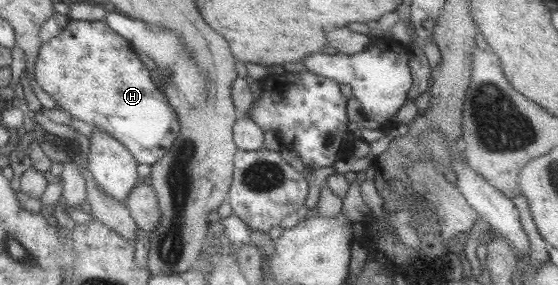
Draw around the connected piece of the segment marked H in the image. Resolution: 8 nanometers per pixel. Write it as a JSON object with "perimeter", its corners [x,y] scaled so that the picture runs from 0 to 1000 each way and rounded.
{"perimeter":[[[125,70],[106,123],[73,154],[57,256],[73,312],[91,333],[102,372],[133,414],[179,446],[203,477],[237,537],[247,572],[281,572],[323,470],[319,404],[285,316],[271,246],[249,211],[247,182],[235,151],[206,116],[188,70]]]}

